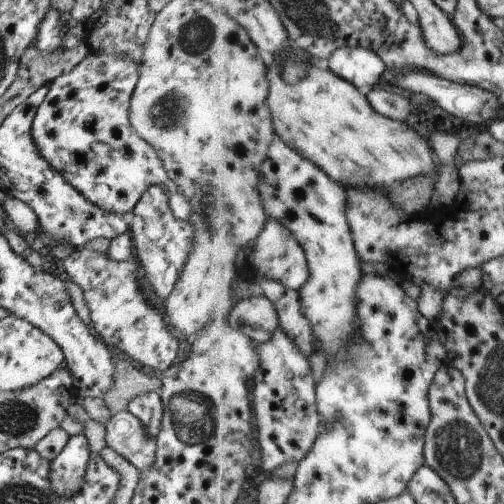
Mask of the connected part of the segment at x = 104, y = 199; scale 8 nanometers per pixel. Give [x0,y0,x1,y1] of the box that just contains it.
[31,52,178,216]

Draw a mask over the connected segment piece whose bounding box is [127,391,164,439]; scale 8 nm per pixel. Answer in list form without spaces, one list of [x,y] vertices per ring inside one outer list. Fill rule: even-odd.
[[[156,391],[147,392],[128,402],[127,408],[140,420],[148,436],[155,439],[160,432],[164,410],[160,395]]]

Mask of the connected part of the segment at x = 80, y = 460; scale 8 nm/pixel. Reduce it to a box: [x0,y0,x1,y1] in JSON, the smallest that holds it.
[48,434,90,498]

